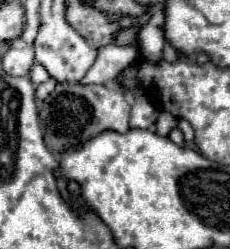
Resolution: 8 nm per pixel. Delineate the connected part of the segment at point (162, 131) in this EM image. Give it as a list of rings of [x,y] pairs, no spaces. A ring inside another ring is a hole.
[[[162,111],[160,117],[158,117],[158,121],[156,121],[156,133],[162,135],[162,137],[166,137],[172,127],[176,127],[176,119],[170,113]]]

